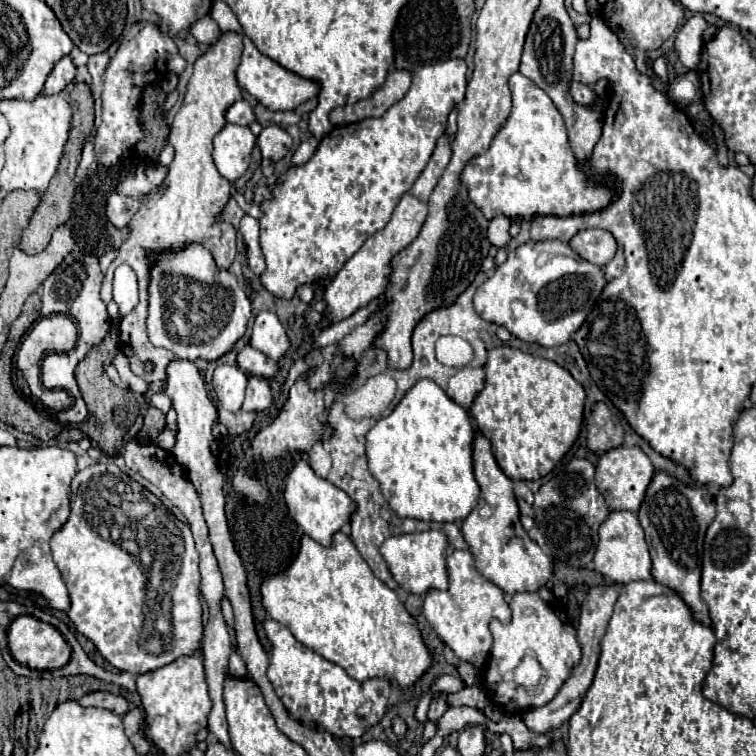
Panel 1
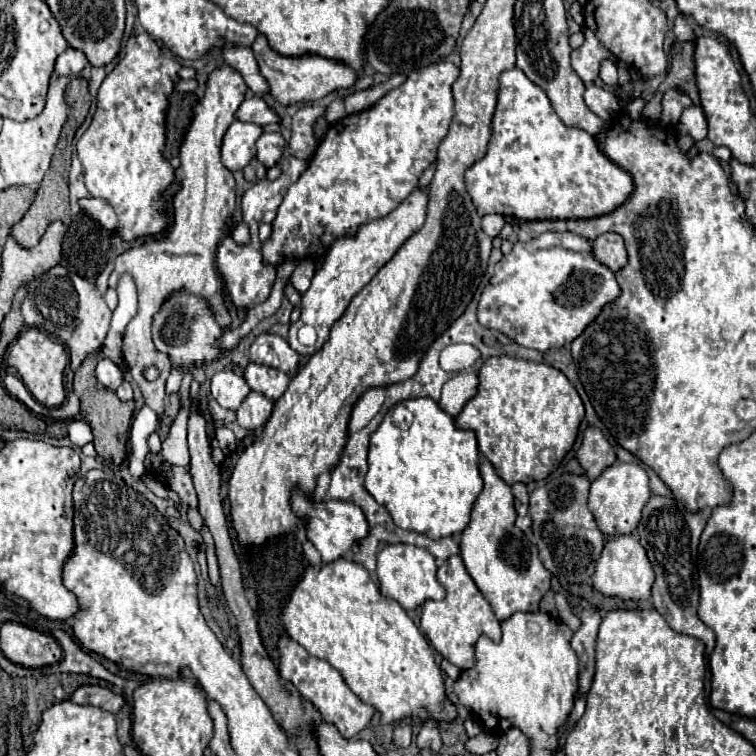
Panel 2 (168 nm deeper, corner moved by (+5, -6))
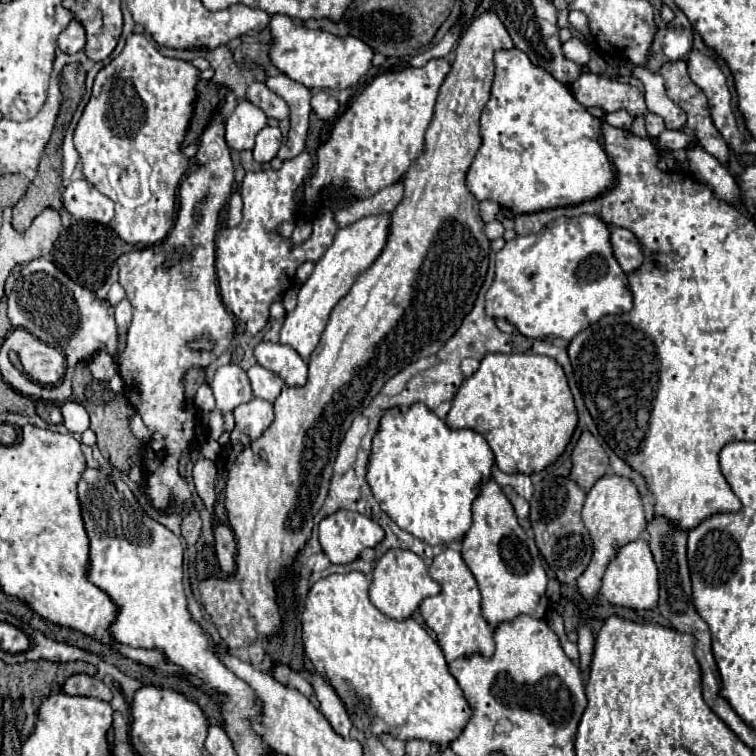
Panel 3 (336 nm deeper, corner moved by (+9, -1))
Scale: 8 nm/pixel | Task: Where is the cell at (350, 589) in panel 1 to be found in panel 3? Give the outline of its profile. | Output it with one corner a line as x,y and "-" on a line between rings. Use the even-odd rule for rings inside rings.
349,572
325,576
309,588
299,616
305,654
313,662
315,670
337,690
357,730
375,736
393,734
401,740
421,738
437,746
451,744
461,734
467,718
471,718
471,710
455,678
451,678
447,670
439,644
433,642
413,618
393,620
379,612
369,600
369,586
371,580
363,572

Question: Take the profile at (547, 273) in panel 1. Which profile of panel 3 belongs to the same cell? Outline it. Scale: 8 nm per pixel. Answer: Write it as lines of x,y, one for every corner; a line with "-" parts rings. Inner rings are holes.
583,214
575,218
557,218
539,234
515,236
495,256
495,280
485,294
485,312
491,318
503,318
513,324
523,336
533,340
563,338
571,340
575,334
597,322
605,314
623,314
633,306
627,274
613,258
609,244
609,228
599,216

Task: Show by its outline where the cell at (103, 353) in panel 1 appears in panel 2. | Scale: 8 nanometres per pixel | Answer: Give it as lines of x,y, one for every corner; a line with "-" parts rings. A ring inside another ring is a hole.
95,351
87,355
87,359
81,363
81,367
75,371
73,391
81,401
81,417
91,425
93,429
93,445
97,449
97,455
105,459
107,463
121,465
127,457
127,439
129,439
129,425
135,411
133,401
121,401
113,391
105,389
97,377
95,377
95,365
101,359
101,351

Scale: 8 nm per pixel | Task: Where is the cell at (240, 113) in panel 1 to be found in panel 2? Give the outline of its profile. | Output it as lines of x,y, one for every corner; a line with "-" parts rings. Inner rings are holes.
257,95
245,99
241,103
241,107
235,113
237,119
241,121
251,121
257,125
267,125
267,123
281,123
281,117

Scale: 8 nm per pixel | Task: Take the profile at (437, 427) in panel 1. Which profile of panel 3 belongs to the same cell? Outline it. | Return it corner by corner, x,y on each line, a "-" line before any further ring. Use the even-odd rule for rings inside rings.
415,402
405,412
391,408
381,416
379,432
373,438
371,458
367,464
367,482
375,500
399,528
431,546
449,544
453,540
461,540
469,530
471,502
477,498
481,484
491,478
491,464
493,454
481,434
475,430
453,430
423,402

